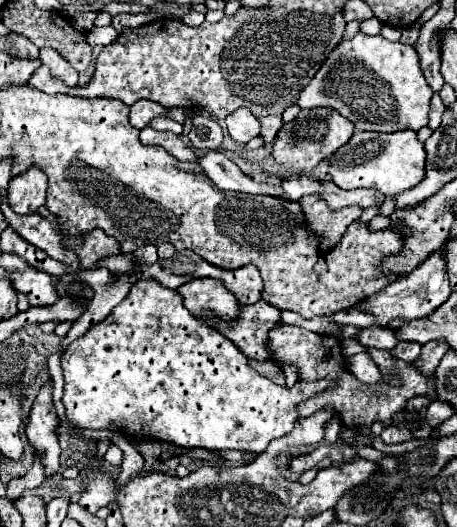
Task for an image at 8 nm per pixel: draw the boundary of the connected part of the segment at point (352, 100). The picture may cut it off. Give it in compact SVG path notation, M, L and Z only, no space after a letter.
M358 31L352 39L340 41L332 55L328 55L312 81L302 89L298 105L302 109L332 107L348 117L360 131L418 131L428 125L432 93L434 91L424 79L414 47L392 43L382 35L366 35Z

